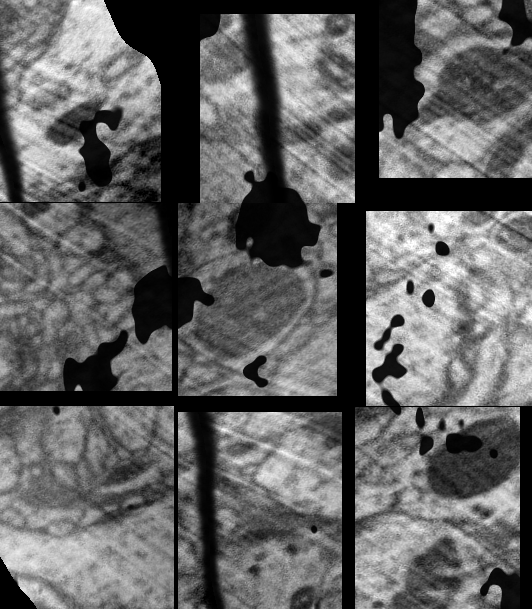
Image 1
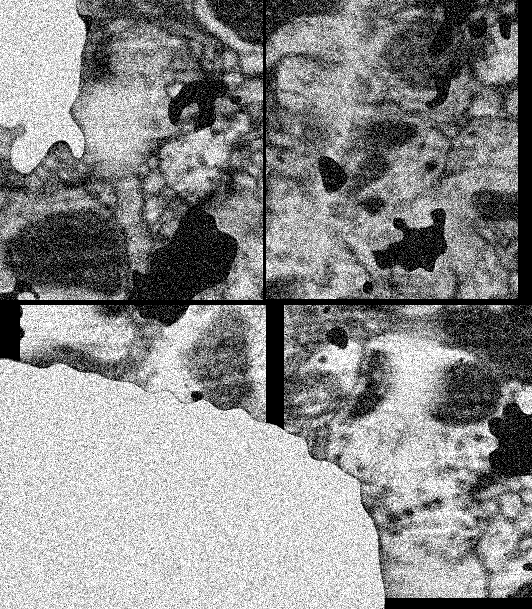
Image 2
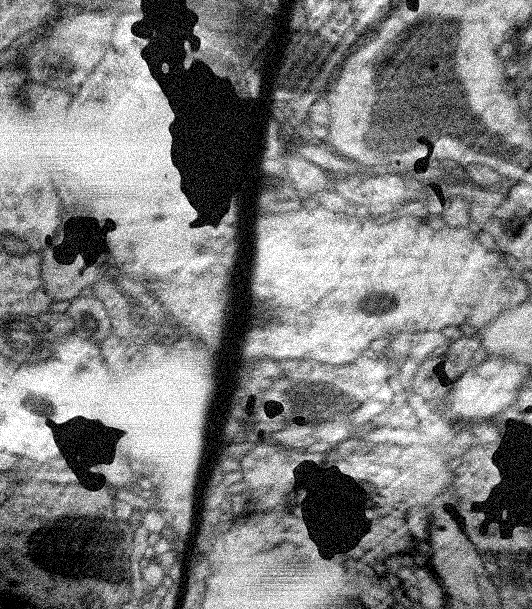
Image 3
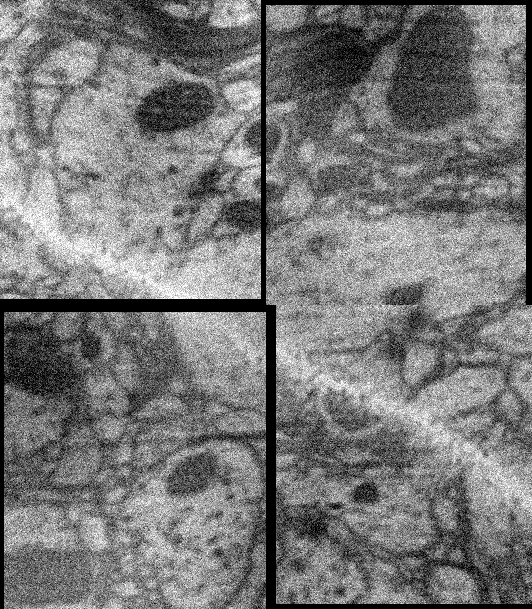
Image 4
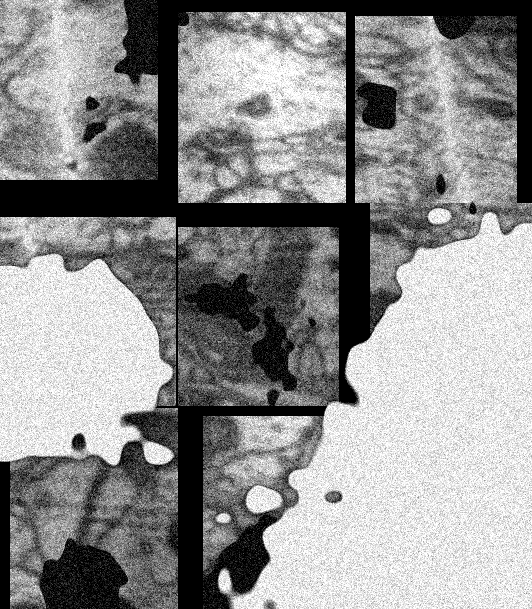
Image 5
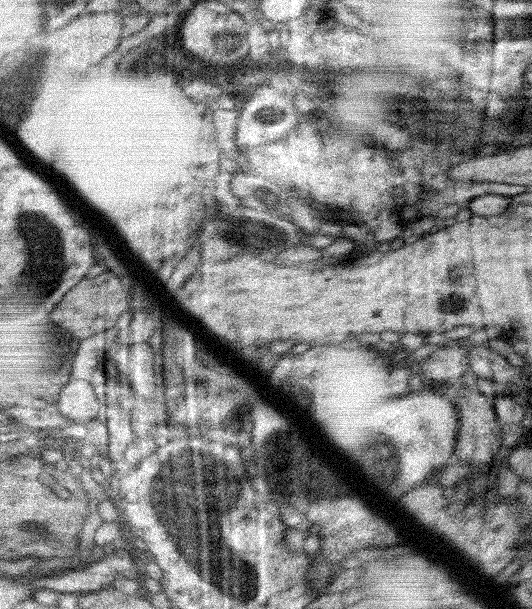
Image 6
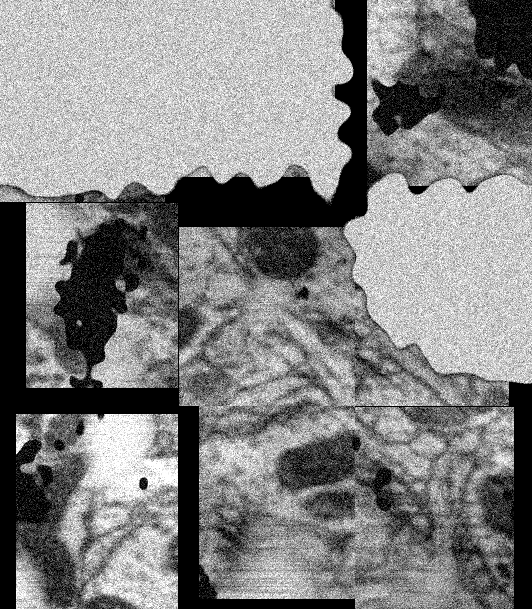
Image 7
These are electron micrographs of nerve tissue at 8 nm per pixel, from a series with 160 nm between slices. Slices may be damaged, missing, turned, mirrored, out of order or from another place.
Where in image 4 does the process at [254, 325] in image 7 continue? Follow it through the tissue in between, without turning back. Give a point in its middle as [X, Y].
[68, 324]

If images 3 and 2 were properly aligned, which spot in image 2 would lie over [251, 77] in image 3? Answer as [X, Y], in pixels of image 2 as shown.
[511, 386]

